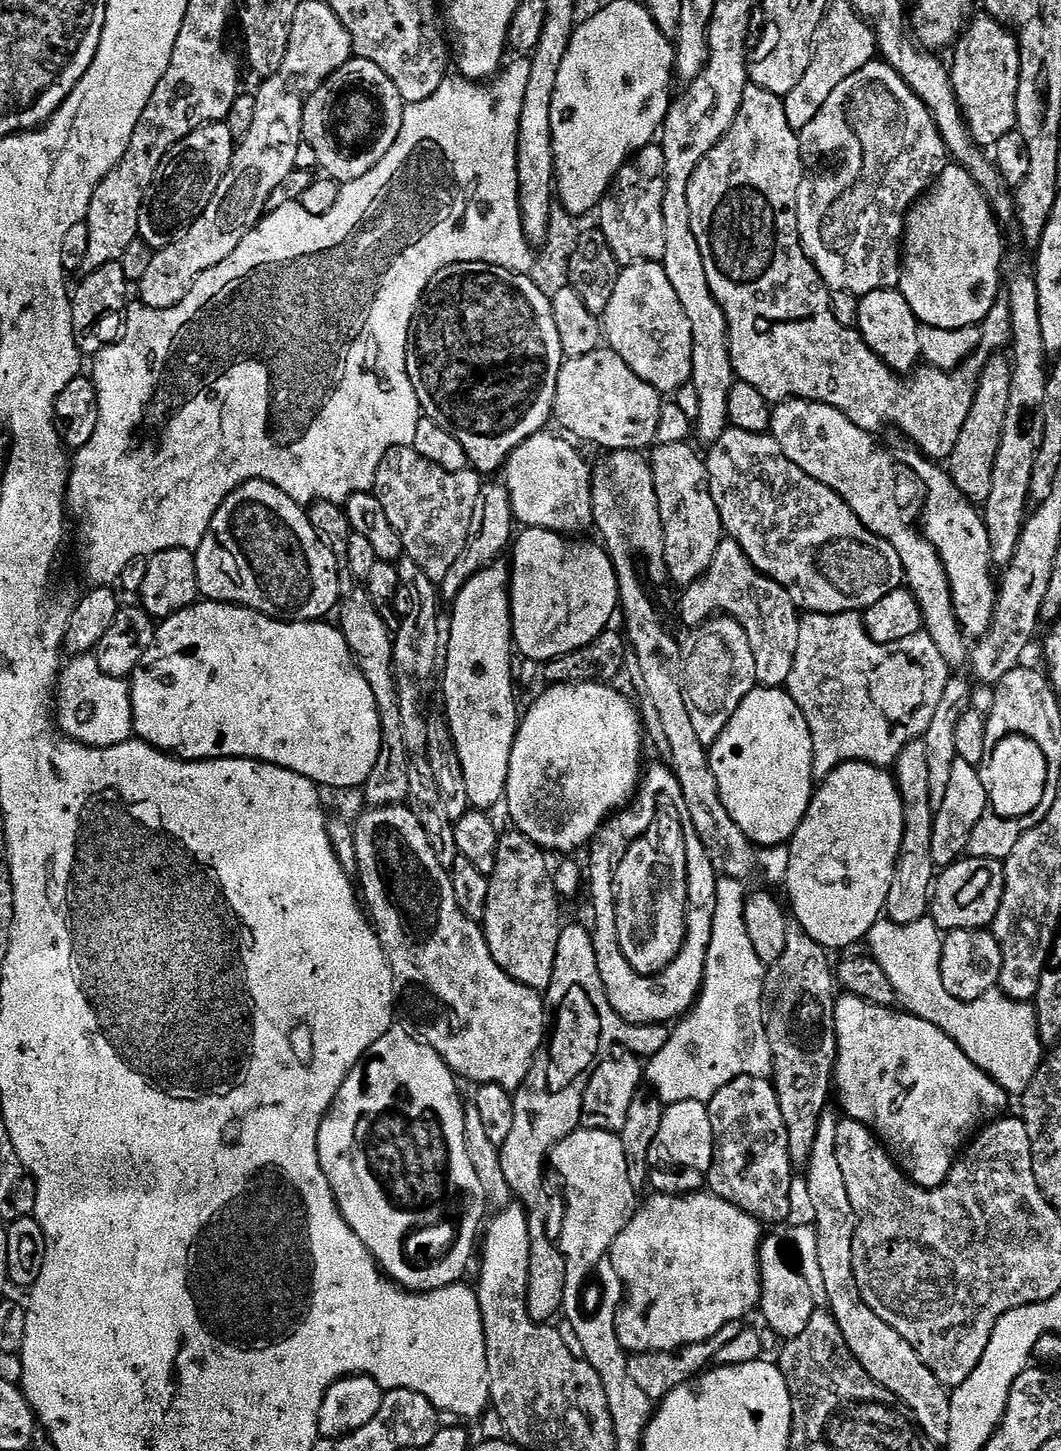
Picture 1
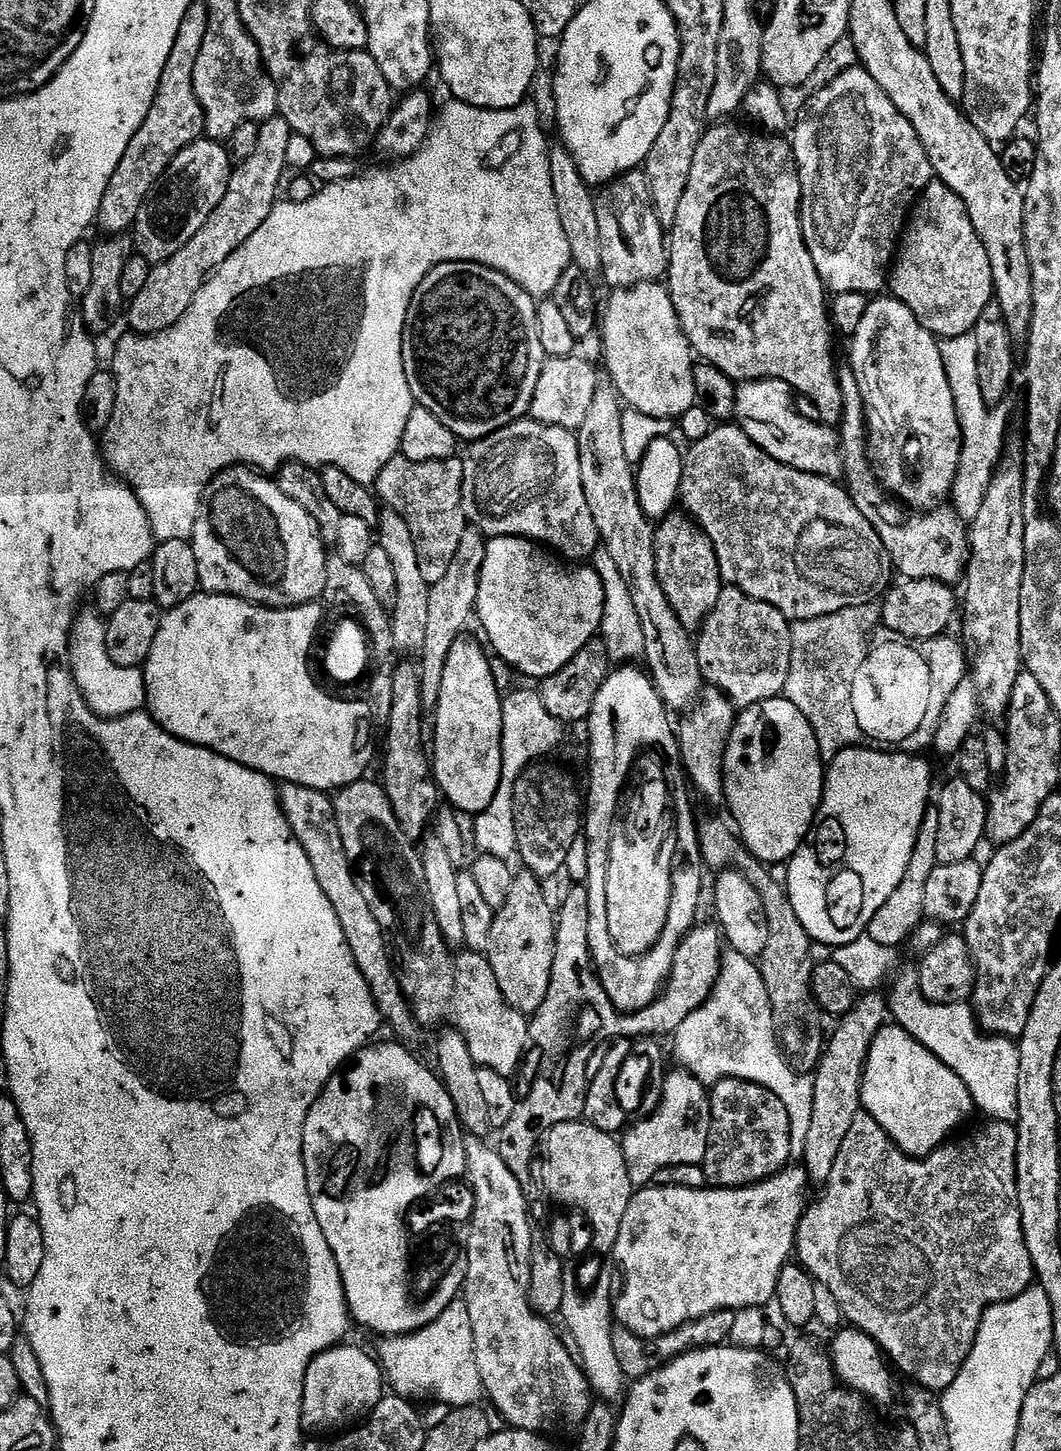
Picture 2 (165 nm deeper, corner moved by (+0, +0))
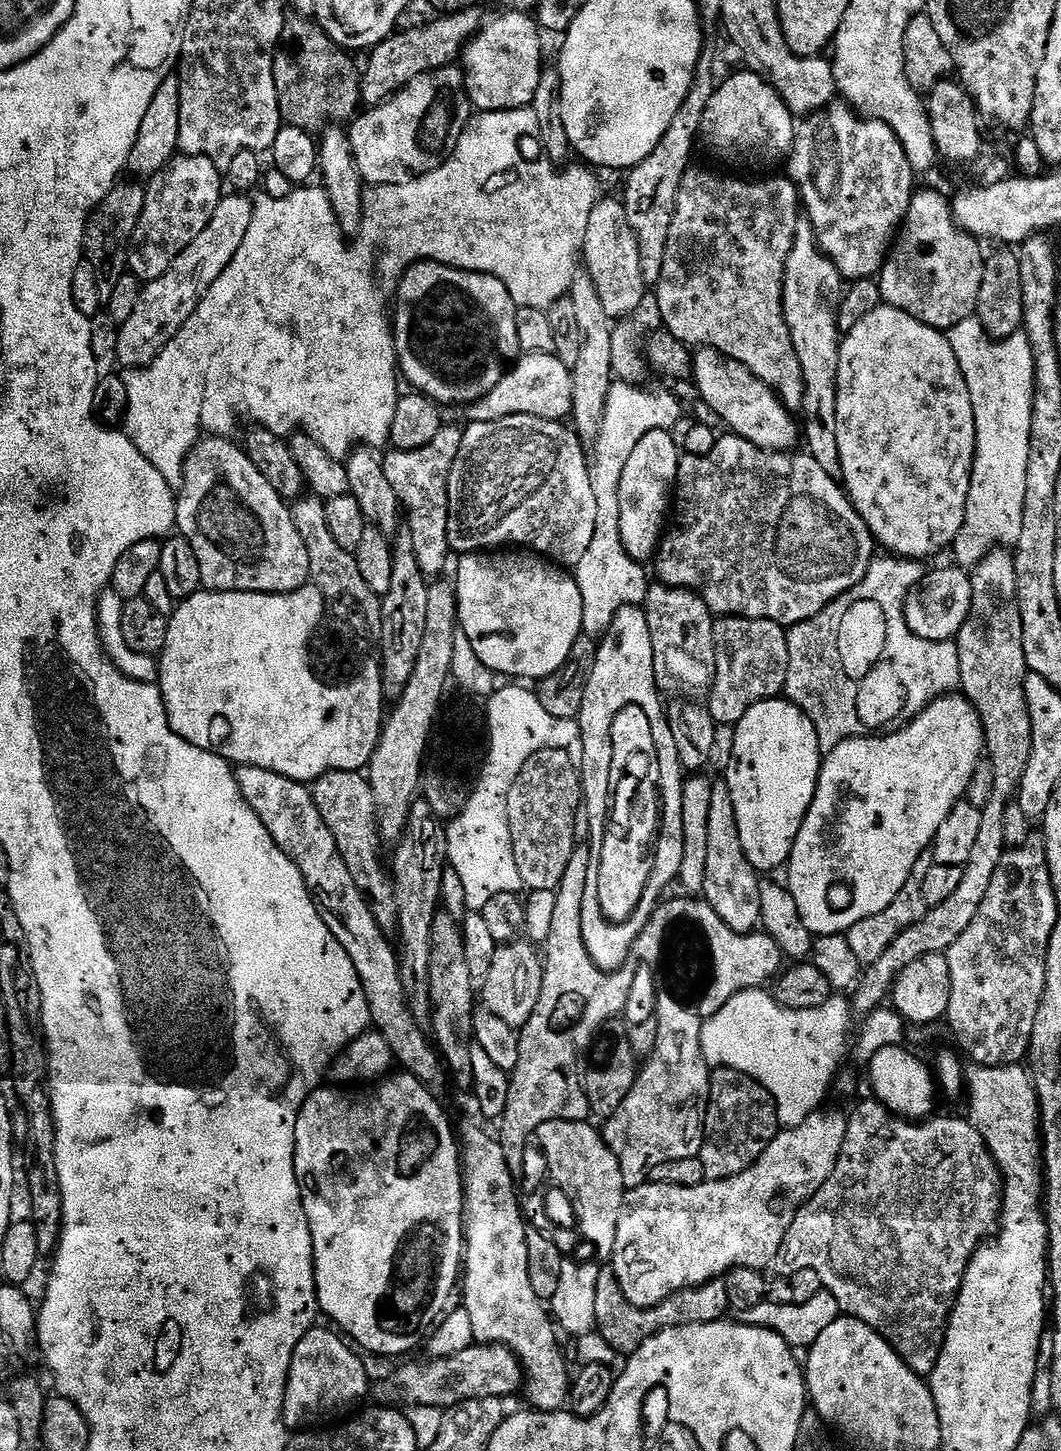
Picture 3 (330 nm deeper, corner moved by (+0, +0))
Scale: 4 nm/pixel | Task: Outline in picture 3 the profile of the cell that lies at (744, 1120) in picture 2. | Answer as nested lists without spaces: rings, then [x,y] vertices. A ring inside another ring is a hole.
[[[718,1068],[708,1085],[708,1110],[704,1113],[704,1145],[699,1158],[706,1181],[729,1180],[742,1174],[770,1146],[782,1125],[772,1095],[754,1078],[738,1070]]]

